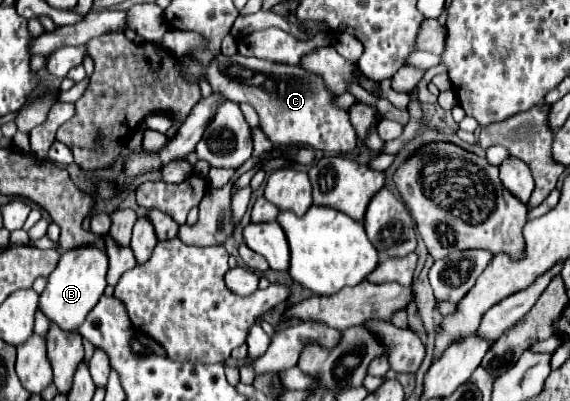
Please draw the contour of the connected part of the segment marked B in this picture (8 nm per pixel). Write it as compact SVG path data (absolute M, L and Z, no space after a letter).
M83 245L65 251L57 263L57 269L49 275L45 291L41 293L41 311L47 315L49 321L59 325L61 329L77 331L77 327L83 323L83 317L93 309L93 305L99 301L107 287L107 269L109 257L103 249L95 245Z

